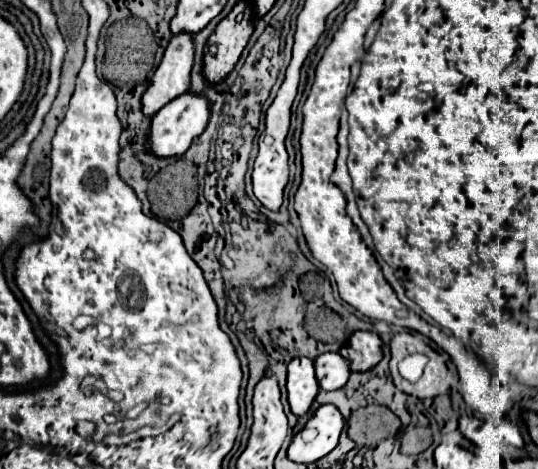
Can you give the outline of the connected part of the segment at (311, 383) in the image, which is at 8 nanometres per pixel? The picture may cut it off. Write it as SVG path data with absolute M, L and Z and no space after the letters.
M295 357L287 367L287 399L293 415L303 417L319 393L313 359Z

